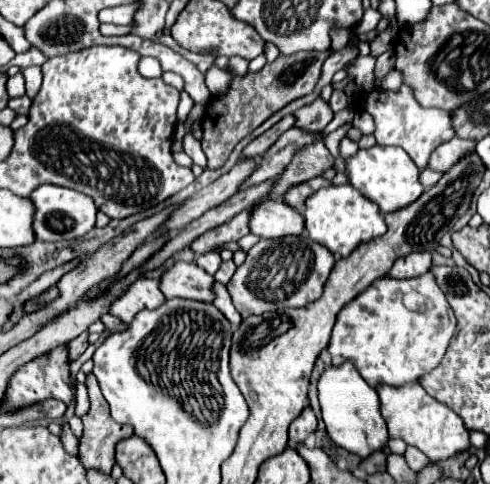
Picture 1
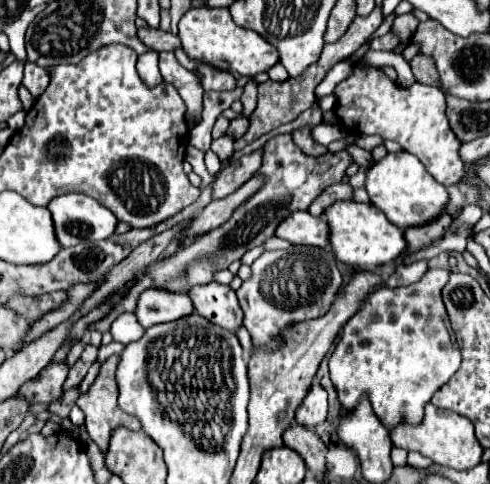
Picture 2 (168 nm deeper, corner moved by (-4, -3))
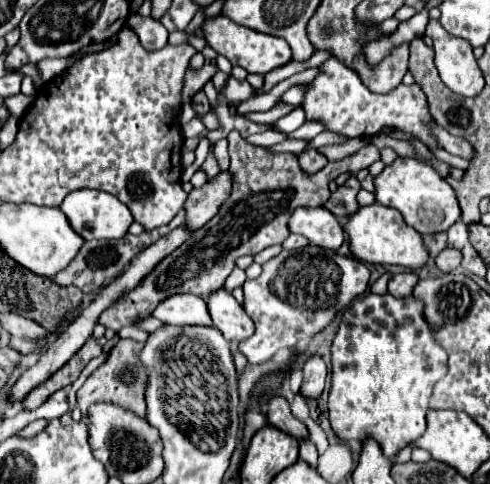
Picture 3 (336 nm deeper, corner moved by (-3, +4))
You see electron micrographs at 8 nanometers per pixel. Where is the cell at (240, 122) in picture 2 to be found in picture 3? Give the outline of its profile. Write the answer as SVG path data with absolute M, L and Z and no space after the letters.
M238 131L228 133L228 151L230 171L234 173L234 189L222 203L216 217L196 229L188 241L164 257L164 261L160 261L156 269L152 269L152 273L148 273L144 281L136 285L136 289L130 289L120 301L112 303L98 317L98 325L120 331L124 325L132 325L138 317L148 317L152 309L168 295L192 293L206 297L208 293L220 289L226 277L232 273L238 257L254 255L260 249L282 243L288 237L290 231L286 223L296 207L322 207L330 197L328 183L332 179L352 169L358 173L380 159L374 145L364 145L360 151L344 157L342 161L330 161L324 169L320 169L320 173L304 173L294 153L274 153L270 147L250 145L240 137Z

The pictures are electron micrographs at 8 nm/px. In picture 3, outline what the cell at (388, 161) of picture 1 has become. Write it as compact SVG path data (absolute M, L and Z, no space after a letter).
M398 157L392 165L386 165L384 171L374 177L374 195L378 203L398 209L404 221L420 235L446 231L460 219L460 207L454 189L428 163L414 157Z

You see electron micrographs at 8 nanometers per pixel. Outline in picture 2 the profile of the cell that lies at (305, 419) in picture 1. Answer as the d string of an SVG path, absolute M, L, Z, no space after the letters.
M313 382L307 396L303 398L301 406L295 412L297 424L305 424L309 428L315 428L323 424L327 418L327 392L319 382Z

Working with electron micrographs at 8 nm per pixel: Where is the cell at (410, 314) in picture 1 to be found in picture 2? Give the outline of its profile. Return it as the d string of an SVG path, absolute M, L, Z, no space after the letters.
M429 268L427 274L409 288L379 288L367 296L361 308L351 316L343 326L341 338L335 346L335 352L329 358L331 382L339 394L339 402L345 412L353 412L363 394L369 396L373 412L391 432L399 424L417 426L423 420L425 406L431 396L445 386L461 364L461 352L455 344L453 332L449 328L449 318L441 300L441 288L449 280L449 270Z

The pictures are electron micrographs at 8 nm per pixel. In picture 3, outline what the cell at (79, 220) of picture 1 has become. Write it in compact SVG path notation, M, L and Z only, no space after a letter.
M78 189L68 193L68 197L62 201L60 205L62 213L68 217L68 223L72 223L72 229L76 233L80 233L80 237L84 239L120 239L132 219L132 213L128 211L128 207L124 203L120 203L116 197L112 197L110 193L104 191L92 191L92 189Z

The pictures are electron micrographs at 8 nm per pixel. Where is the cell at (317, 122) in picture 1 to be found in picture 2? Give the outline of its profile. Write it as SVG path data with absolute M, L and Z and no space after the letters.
M307 128L293 132L293 140L295 140L295 144L297 144L297 146L307 154L307 156L317 158L317 156L323 156L323 154L327 152L325 146L319 146L319 144L315 144L315 142L311 140L311 134L309 134Z

